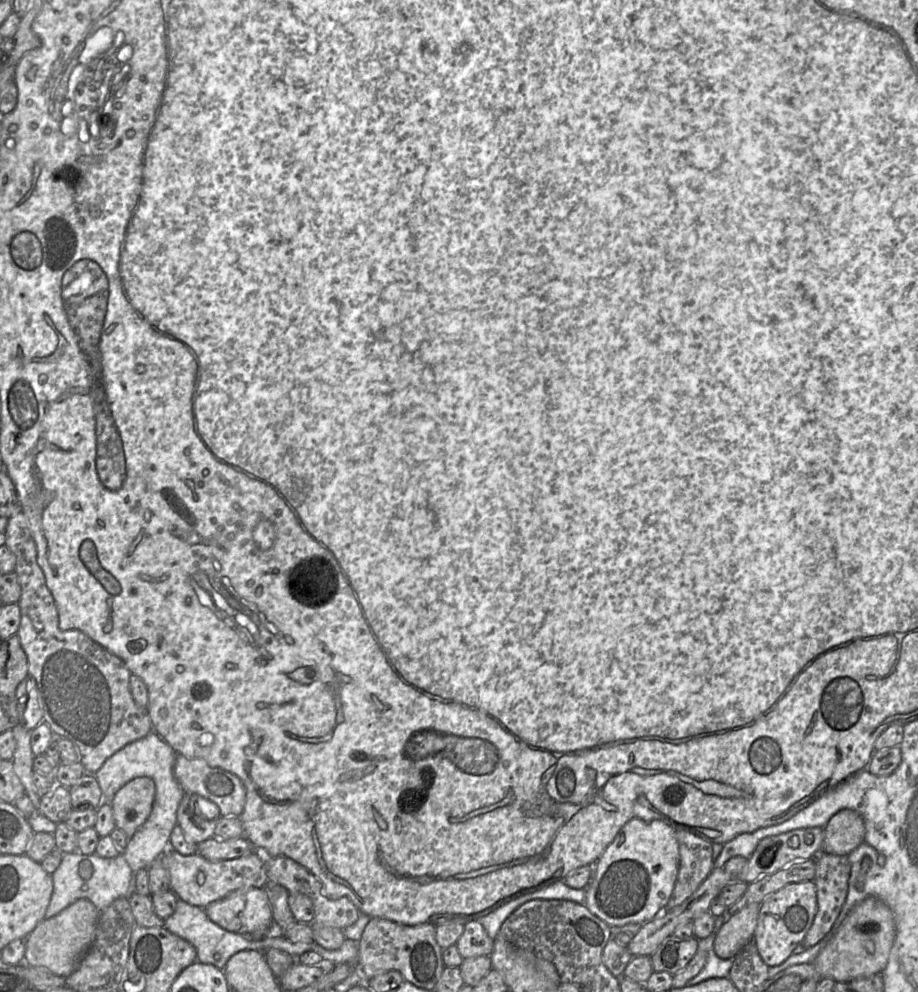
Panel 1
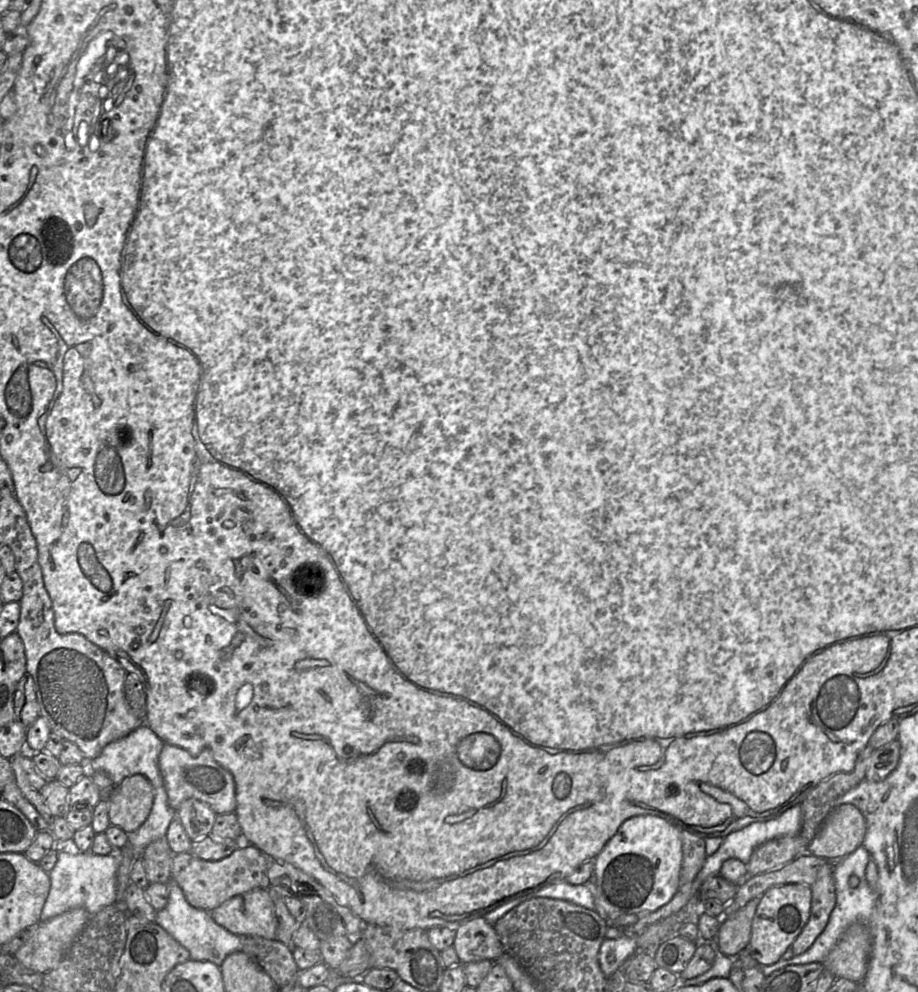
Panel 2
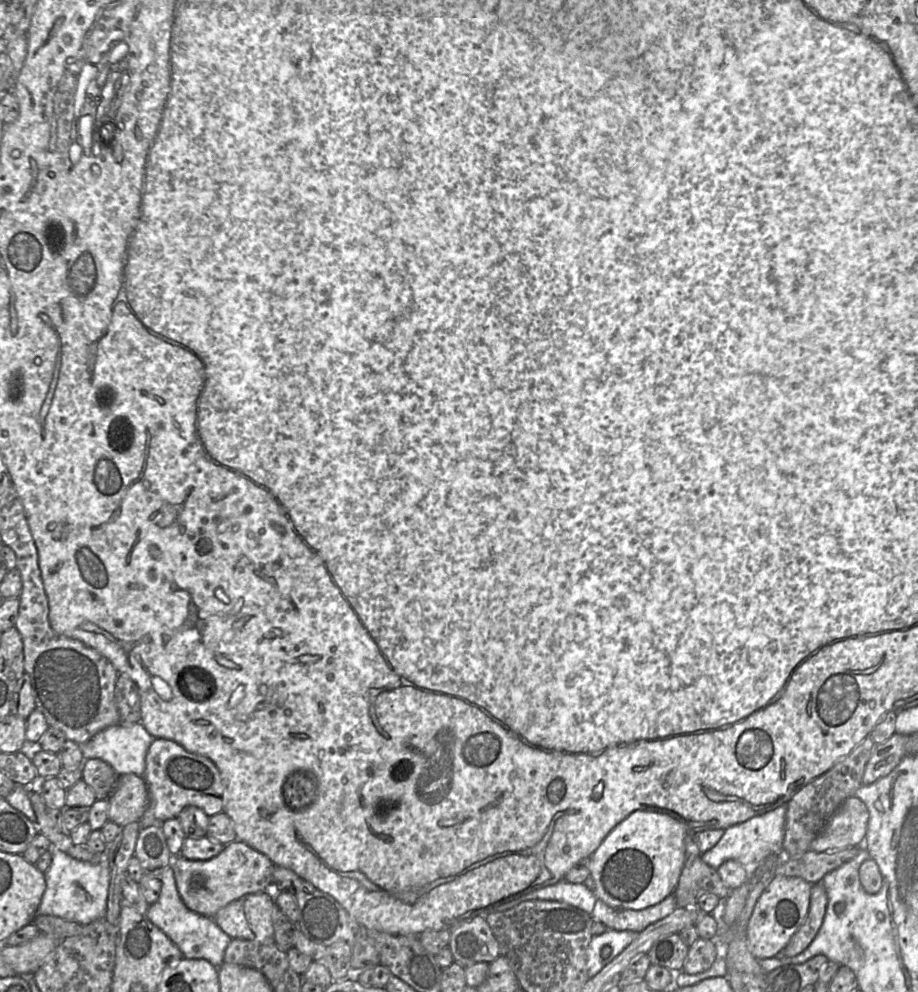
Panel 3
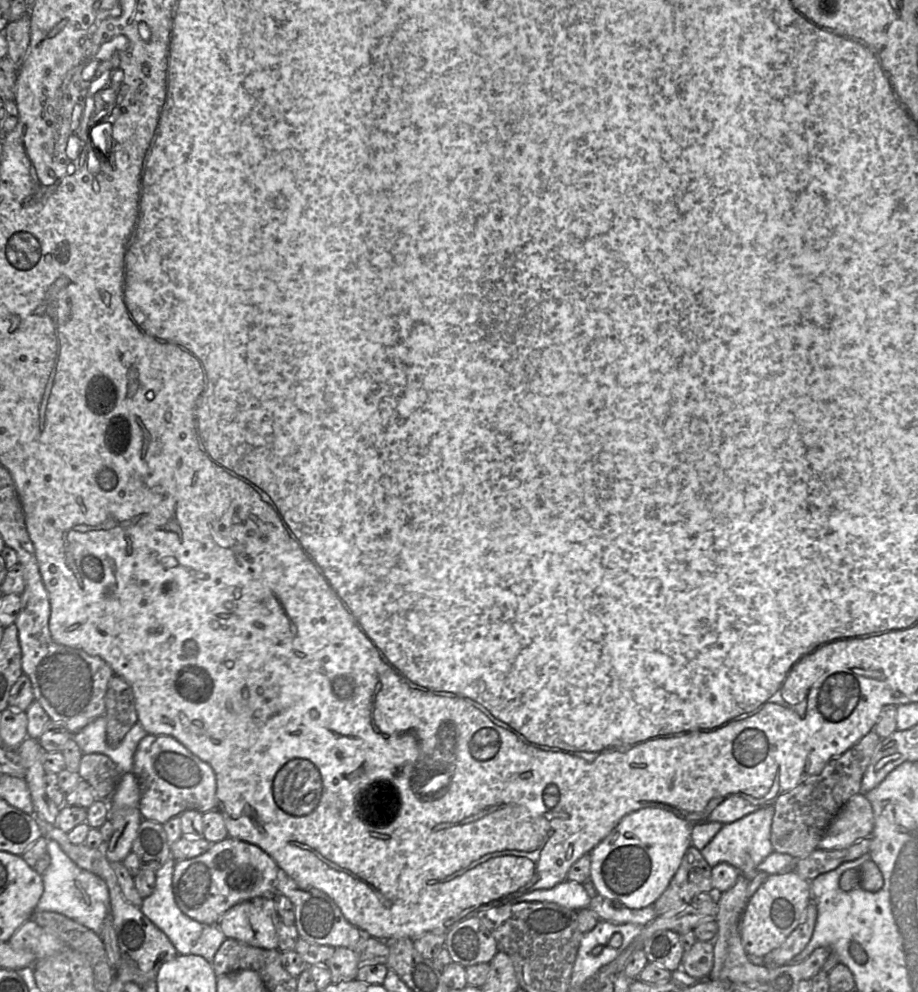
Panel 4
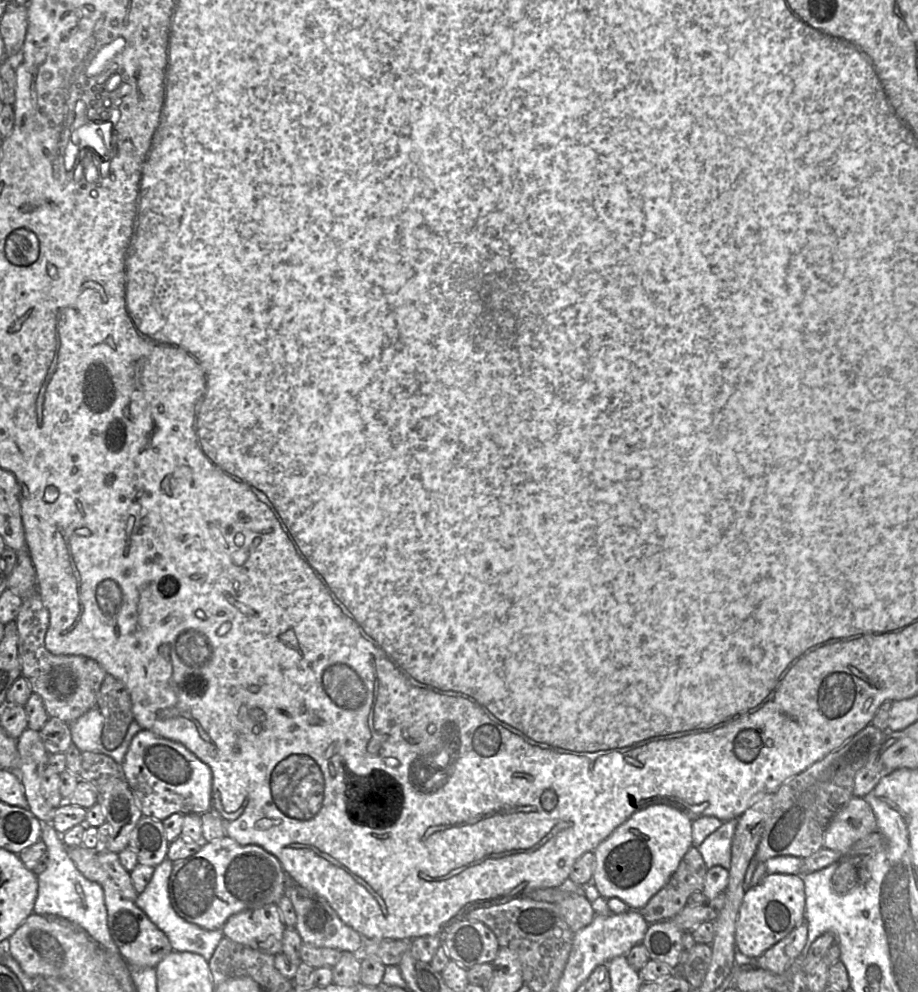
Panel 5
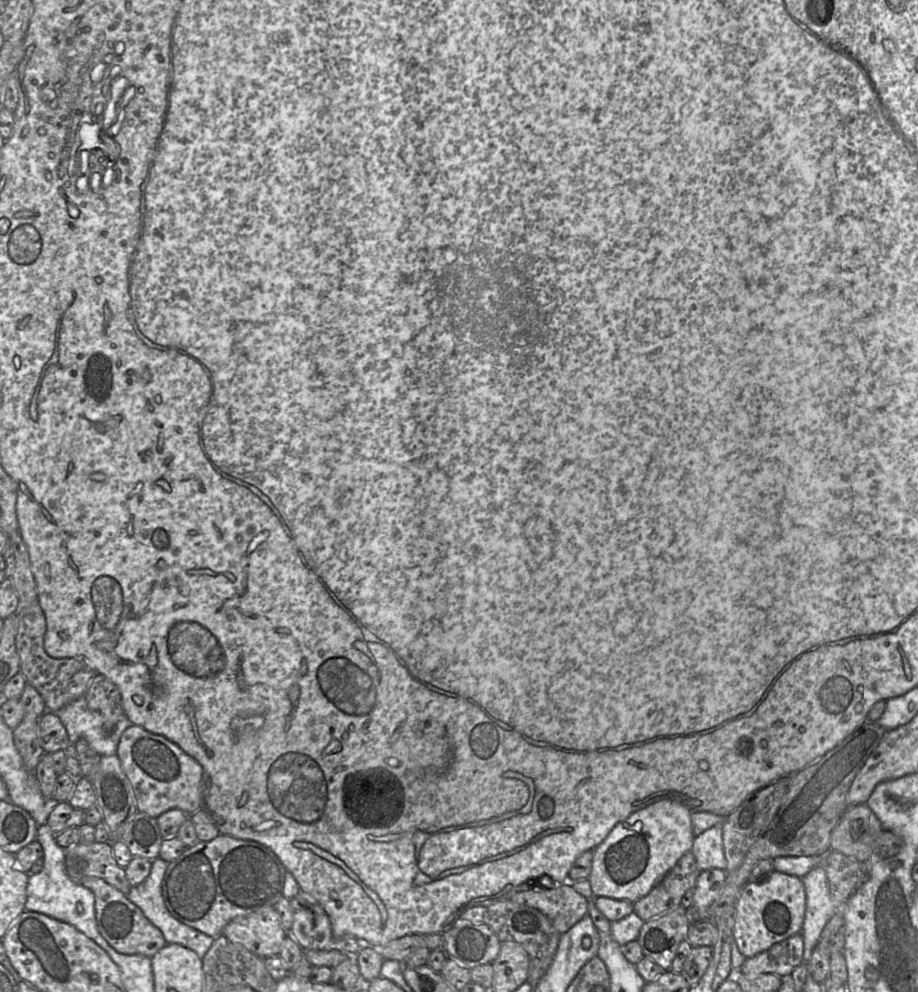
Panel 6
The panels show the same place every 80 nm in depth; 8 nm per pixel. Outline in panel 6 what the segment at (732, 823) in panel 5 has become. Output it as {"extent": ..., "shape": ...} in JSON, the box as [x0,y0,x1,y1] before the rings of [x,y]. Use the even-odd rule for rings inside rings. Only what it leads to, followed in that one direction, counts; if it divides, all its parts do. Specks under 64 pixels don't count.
{"extent":[691,824,727,871],"shape":[[[722,824],[714,825],[694,837],[691,852],[702,871],[712,868],[726,870],[727,861],[723,849]]]}

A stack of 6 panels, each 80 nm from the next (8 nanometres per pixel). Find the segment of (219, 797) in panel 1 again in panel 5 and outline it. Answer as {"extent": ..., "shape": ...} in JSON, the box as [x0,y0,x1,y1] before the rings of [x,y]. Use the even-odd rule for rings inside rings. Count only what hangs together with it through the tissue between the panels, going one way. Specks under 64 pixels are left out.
{"extent":[121,729,211,821],"shape":[[[142,729],[133,737],[121,765],[144,816],[163,821],[173,813],[203,814],[211,809],[211,770],[179,742]]]}

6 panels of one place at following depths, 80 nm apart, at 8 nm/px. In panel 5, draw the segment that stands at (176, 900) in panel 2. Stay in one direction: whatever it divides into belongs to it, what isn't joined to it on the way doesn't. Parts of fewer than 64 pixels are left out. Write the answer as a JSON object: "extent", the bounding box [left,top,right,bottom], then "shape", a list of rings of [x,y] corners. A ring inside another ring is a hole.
{"extent":[135,858,224,962],"shape":[[[168,858],[156,866],[149,884],[142,893],[138,894],[135,904],[168,937],[173,951],[197,953],[209,962],[224,935],[221,930],[206,930],[187,922],[175,912],[170,902],[168,890],[172,868],[173,862]]]}

